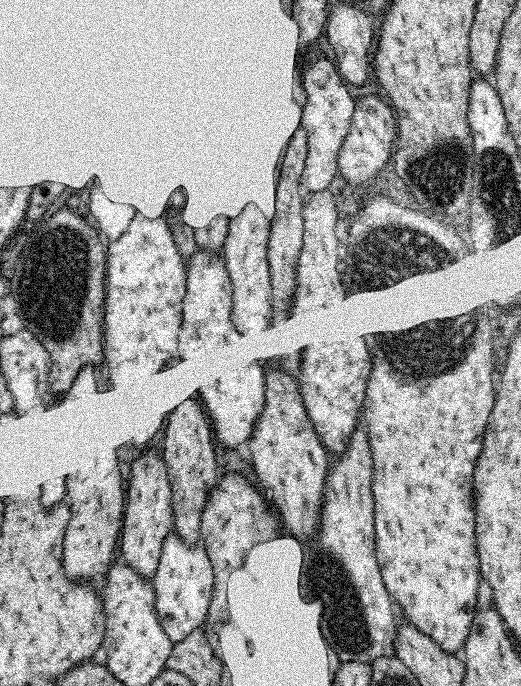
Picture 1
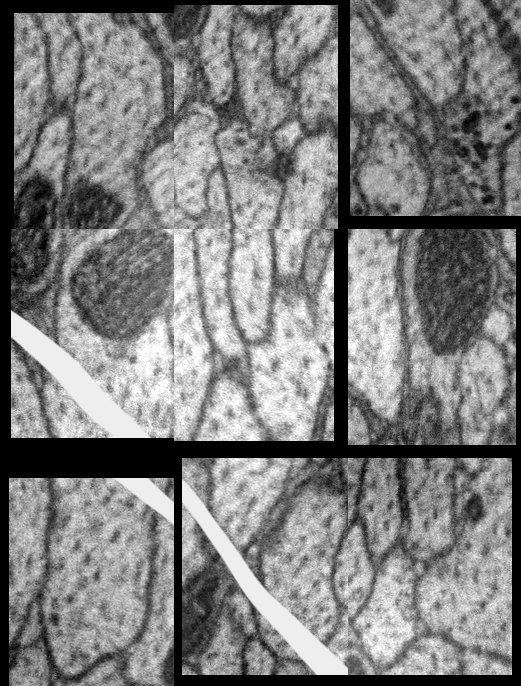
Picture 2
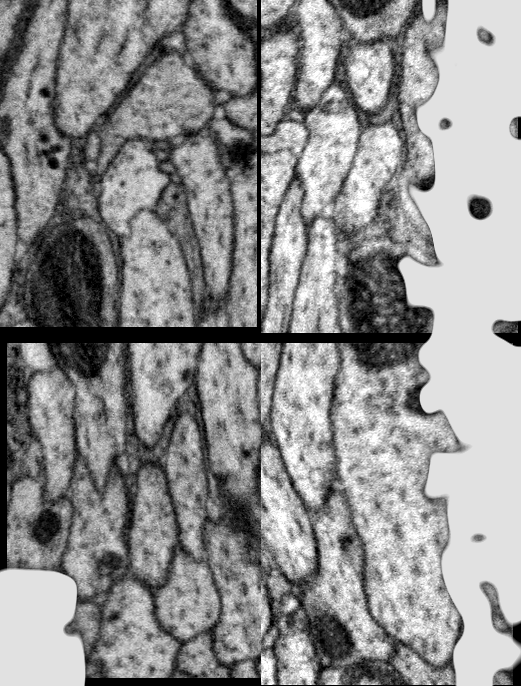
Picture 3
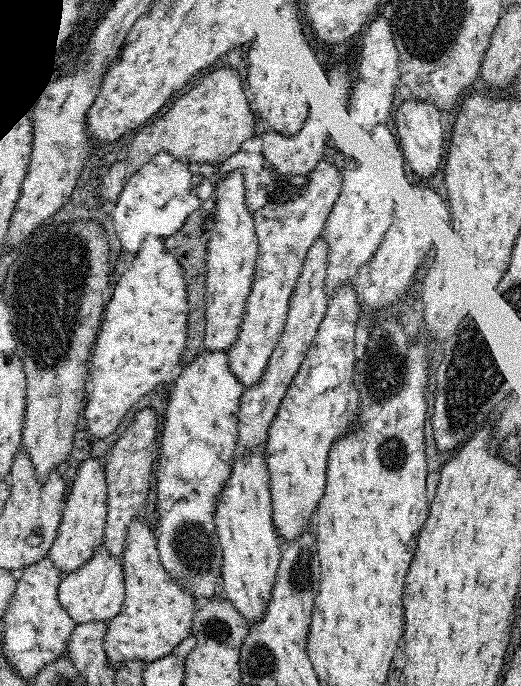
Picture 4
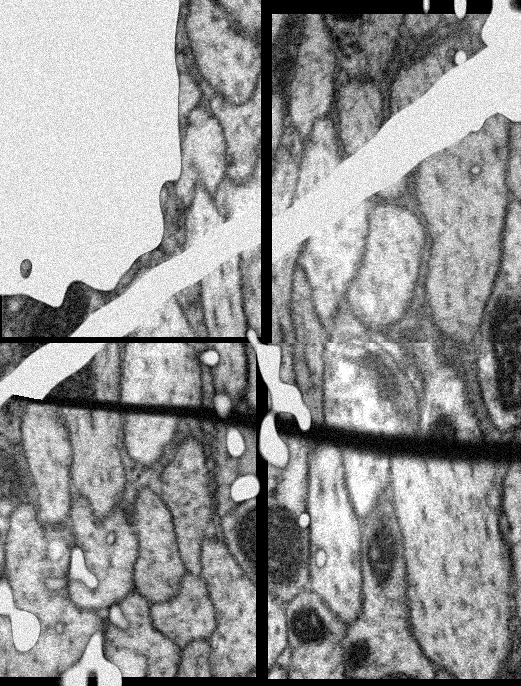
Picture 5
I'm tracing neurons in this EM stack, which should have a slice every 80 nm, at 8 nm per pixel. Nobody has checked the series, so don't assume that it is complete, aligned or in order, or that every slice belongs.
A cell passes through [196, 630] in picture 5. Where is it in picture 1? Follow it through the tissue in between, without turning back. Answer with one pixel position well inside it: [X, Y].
[183, 583]

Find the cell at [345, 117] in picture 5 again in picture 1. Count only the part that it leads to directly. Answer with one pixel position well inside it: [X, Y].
[350, 31]

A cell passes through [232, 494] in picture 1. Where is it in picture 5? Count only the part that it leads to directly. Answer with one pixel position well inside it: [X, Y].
[246, 623]

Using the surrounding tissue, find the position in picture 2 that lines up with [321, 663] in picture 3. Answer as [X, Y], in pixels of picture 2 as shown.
[197, 668]

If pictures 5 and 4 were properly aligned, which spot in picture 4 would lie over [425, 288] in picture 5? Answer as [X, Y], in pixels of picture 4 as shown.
[418, 297]

